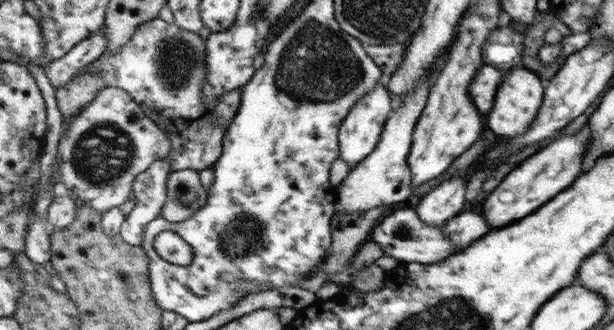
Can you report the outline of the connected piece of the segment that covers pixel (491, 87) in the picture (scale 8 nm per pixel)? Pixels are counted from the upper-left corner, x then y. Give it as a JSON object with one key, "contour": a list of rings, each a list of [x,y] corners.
{"contour":[[[483,64],[476,71],[471,83],[471,96],[474,105],[481,113],[491,111],[495,103],[496,93],[504,79],[505,69]]]}

